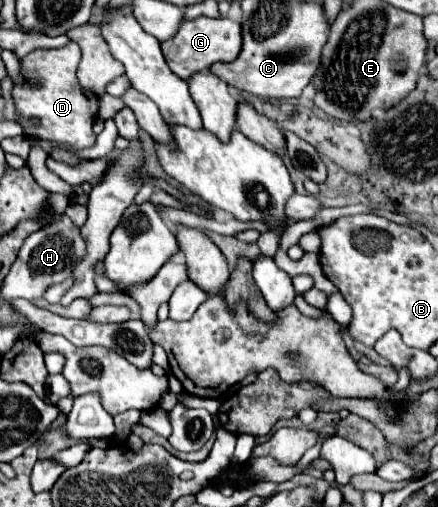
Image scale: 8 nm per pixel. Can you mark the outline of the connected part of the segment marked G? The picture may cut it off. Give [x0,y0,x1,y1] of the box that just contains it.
[161,16,243,80]

